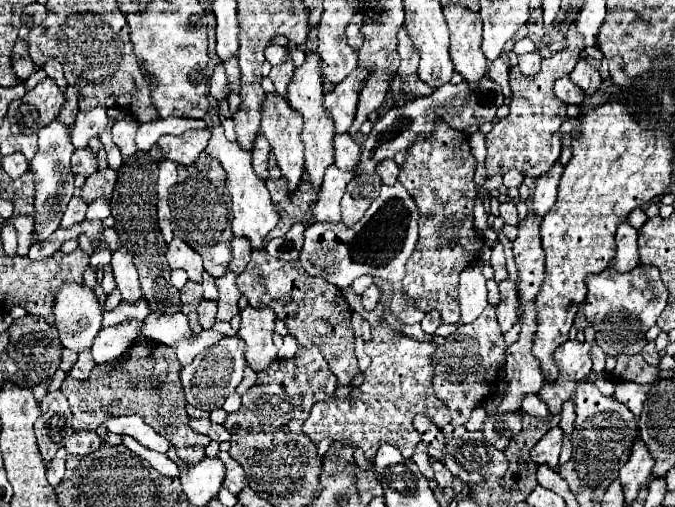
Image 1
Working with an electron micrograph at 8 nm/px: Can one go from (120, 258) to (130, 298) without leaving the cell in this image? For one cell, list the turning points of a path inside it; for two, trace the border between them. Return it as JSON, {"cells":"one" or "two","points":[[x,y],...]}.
{"cells":"one","points":[[124,278]]}

